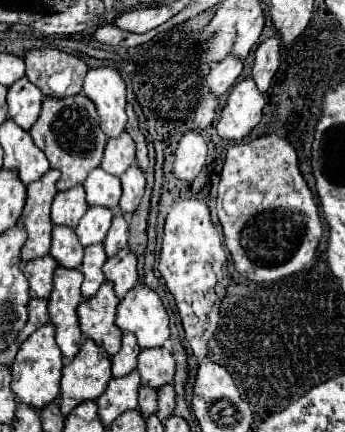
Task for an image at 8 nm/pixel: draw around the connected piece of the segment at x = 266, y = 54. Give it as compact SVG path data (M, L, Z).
M269 37L257 47L251 69L251 79L255 81L259 91L265 93L269 89L277 67L279 67L279 41L277 37Z

